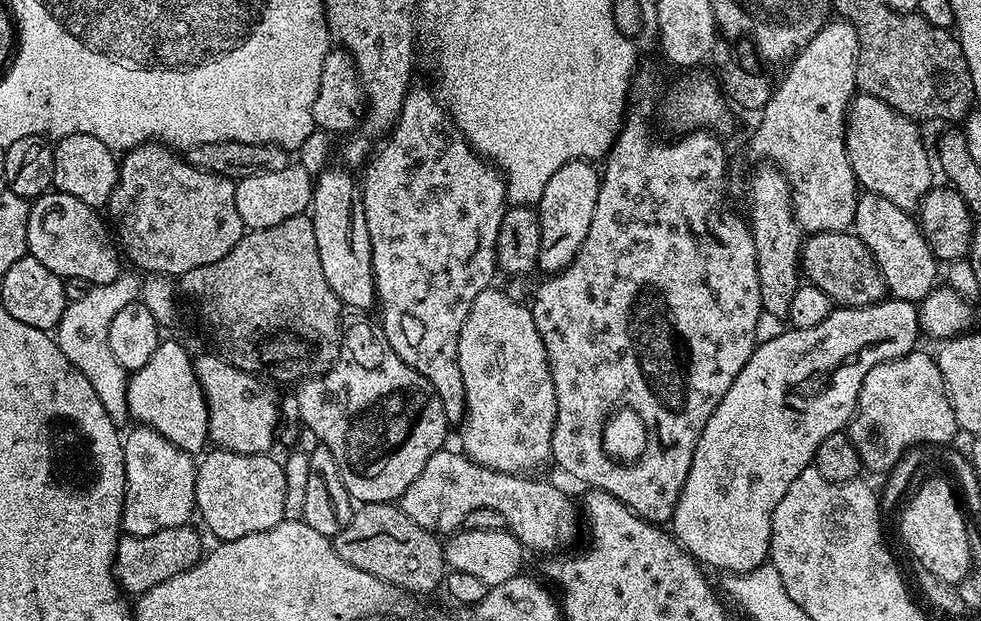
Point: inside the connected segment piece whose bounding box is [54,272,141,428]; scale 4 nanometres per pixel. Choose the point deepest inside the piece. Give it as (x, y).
(83, 333)

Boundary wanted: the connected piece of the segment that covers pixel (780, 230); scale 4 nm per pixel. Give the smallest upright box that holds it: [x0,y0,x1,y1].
[748,167,802,317]

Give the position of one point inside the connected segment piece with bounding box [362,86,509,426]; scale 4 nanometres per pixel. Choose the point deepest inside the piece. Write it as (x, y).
(433, 206)

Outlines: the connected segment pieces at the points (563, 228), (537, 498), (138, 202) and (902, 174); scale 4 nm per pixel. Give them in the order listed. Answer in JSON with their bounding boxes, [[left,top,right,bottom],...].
[[536,160,601,274],[398,451,578,554],[106,142,245,278],[844,94,934,213]]

